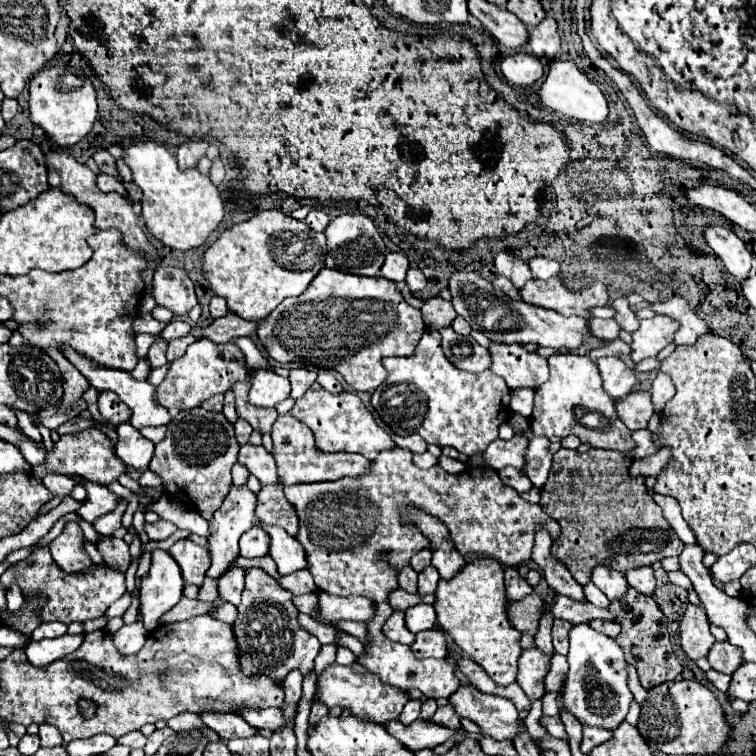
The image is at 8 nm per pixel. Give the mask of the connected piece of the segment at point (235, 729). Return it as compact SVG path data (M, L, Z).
M202 712L200 714L202 722L214 730L224 742L232 740L232 738L248 738L248 736L256 736L256 728L248 726L246 722L242 722L242 718L238 718L238 714L214 714L214 712Z

